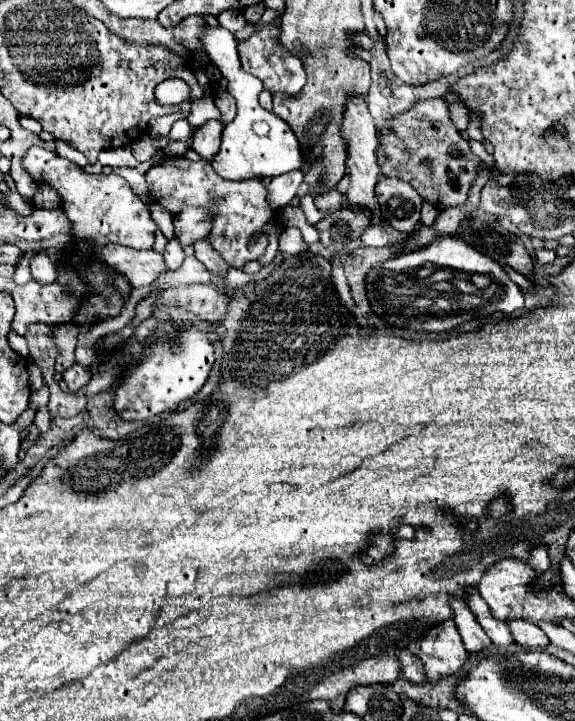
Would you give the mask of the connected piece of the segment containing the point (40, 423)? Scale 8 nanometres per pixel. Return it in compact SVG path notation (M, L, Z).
M48 407L38 409L36 419L34 419L34 425L38 427L38 431L40 431L40 433L46 433L46 429L50 427L50 413L48 413Z

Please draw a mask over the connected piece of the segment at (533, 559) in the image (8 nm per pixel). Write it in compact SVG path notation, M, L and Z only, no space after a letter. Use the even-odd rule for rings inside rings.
M546 547L532 549L532 555L530 555L528 565L532 565L532 569L536 569L536 571L546 571L550 567L550 559L546 555Z

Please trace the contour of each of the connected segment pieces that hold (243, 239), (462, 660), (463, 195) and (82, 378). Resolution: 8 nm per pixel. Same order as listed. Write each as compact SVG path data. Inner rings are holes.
M166 157L166 159L164 159L164 161L162 161L162 163L160 163L160 165L156 165L156 167L152 167L152 169L148 169L148 171L146 171L146 183L148 183L148 189L150 189L150 193L152 193L152 197L154 197L154 199L156 199L156 201L158 201L158 203L160 203L160 205L162 205L162 207L164 207L164 209L166 209L166 211L168 211L168 213L172 213L172 215L176 215L176 213L180 213L180 211L182 211L182 207L186 207L186 205L192 205L192 207L206 207L206 209L208 209L208 211L210 211L210 221L212 221L212 231L210 231L210 233L208 233L208 241L210 241L210 245L212 245L212 247L214 247L214 249L216 249L216 251L218 251L218 253L220 253L220 255L222 255L222 259L224 259L224 261L226 261L226 263L228 263L228 265L230 265L230 267L234 267L234 269L242 269L242 267L244 267L244 263L248 263L248 261L254 261L254 259L258 259L258 257L260 257L260 255L262 255L262 253L264 253L264 251L266 251L266 247L268 247L268 241L270 241L270 235L268 235L268 233L264 233L264 231L262 231L262 229L264 229L264 225L268 225L268 223L270 223L270 221L274 221L274 219L276 219L276 211L274 211L274 209L272 209L272 207L270 207L270 205L268 205L268 189L266 189L266 185L264 185L264 181L262 181L262 179L260 179L260 177L252 177L252 179L244 179L244 181L226 181L226 179L222 179L222 177L220 177L220 175L216 175L216 171L214 171L214 169L212 169L212 165L210 165L210 163L208 163L208 161L190 161L190 159L186 159L186 157ZM256 231L262 231L262 237L260 237L260 239L258 239L258 243L256 243L256 245L254 245L254 247L248 247L248 237L250 237L250 235L252 235L252 233L256 233Z
M444 621L432 627L424 639L412 643L412 653L422 659L426 677L432 685L448 675L458 673L468 661L468 651L464 649L454 621Z
M426 99L416 103L410 111L392 117L390 131L380 137L376 155L382 175L410 183L420 197L438 211L466 203L482 163L456 131L446 99Z
M74 363L70 369L66 369L62 373L62 377L64 377L64 381L66 381L70 391L78 391L78 389L82 389L90 381L90 369L84 369L82 365Z

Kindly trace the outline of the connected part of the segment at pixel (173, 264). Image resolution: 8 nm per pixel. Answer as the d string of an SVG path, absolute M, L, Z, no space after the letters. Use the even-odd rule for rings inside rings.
M168 241L166 249L164 249L164 259L166 259L166 265L168 265L172 271L176 271L176 269L182 265L182 261L184 261L184 251L182 251L182 247L178 245L178 241Z

